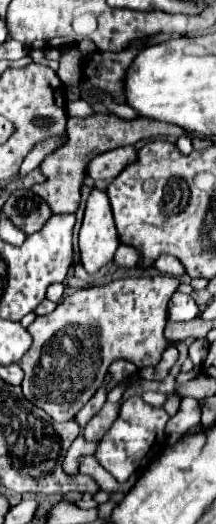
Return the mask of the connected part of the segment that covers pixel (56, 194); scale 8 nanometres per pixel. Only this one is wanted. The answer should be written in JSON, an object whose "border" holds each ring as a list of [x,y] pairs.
{"border":[[[92,113],[88,117],[70,117],[68,119],[70,139],[64,147],[50,153],[40,165],[42,173],[46,175],[46,181],[38,185],[36,195],[40,195],[54,213],[74,213],[80,201],[80,185],[86,173],[86,165],[92,157],[106,153],[116,147],[124,145],[136,145],[142,139],[156,139],[156,137],[188,137],[188,133],[176,125],[164,125],[160,121],[144,121],[144,119],[120,119],[116,115],[104,115],[104,113]]]}

